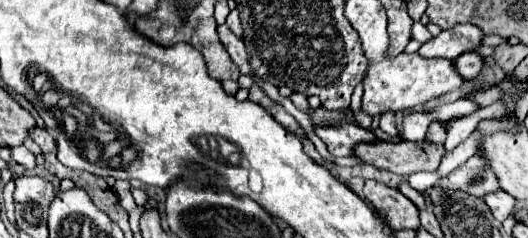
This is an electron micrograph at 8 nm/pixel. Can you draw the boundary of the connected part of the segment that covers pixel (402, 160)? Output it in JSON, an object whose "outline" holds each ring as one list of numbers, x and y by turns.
{"outline":[[428,138,422,142,376,142,356,146,354,154,364,160,364,164,410,176,422,170,436,170,444,156,444,146,430,142]]}

